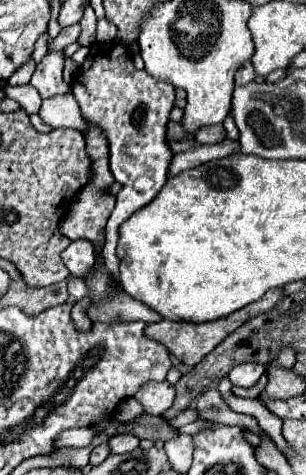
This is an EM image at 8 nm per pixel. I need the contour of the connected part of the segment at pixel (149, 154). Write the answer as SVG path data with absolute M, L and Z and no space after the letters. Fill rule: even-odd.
M93 42L89 56L81 64L79 76L73 84L73 96L79 102L81 116L87 122L97 124L109 140L111 172L115 182L121 184L115 196L115 208L107 222L107 242L103 246L103 262L111 282L119 286L119 256L115 252L119 242L119 226L139 208L147 206L167 182L167 168L171 162L171 150L165 142L165 126L175 100L175 88L169 82L157 80L145 70L133 66L133 58L125 44L119 42ZM113 44L111 48L103 48Z

